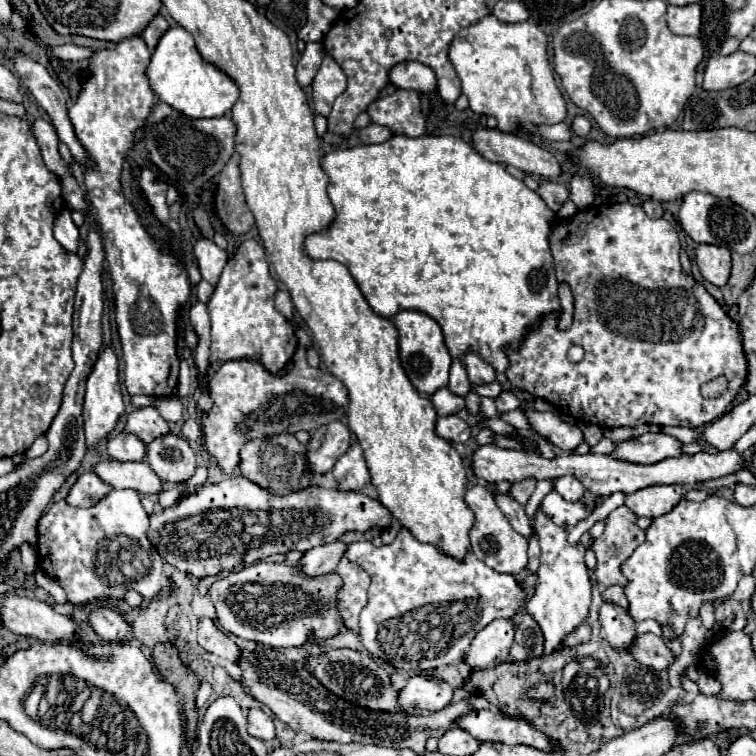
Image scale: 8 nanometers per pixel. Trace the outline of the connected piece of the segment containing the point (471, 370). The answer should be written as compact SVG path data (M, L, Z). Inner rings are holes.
M464 353L462 355L462 363L466 367L470 383L474 383L474 385L492 383L494 377L496 377L496 371L478 353Z

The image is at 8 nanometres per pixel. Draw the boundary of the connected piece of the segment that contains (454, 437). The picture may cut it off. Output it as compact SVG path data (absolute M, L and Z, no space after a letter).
M446 415L436 419L436 433L452 443L464 443L472 435L472 427L458 415Z

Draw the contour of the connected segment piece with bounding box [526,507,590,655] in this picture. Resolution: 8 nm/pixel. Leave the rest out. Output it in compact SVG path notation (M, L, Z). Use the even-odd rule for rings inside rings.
M540 507L536 509L536 515L534 515L534 531L540 541L542 557L540 557L540 567L536 573L538 579L536 579L534 595L526 603L526 611L540 625L544 633L544 653L550 655L552 651L560 647L562 639L588 617L590 579L588 579L586 565L584 565L586 547L582 543L572 545L568 541L566 529L562 529L554 521L548 521L548 517L540 513Z

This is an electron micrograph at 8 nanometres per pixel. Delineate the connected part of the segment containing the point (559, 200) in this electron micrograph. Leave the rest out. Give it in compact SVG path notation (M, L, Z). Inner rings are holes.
M552 181L542 183L542 185L536 189L536 193L546 201L546 205L548 205L554 213L558 213L558 209L560 209L560 207L564 205L564 201L568 199L568 189L564 189L564 185L552 183ZM564 191L566 191L566 197L564 197Z

